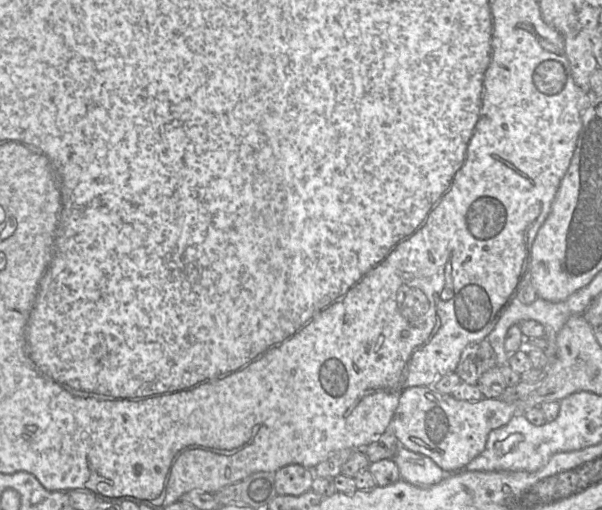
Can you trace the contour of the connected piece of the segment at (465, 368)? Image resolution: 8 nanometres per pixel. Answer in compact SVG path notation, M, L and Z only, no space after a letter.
M488 338L468 344L462 351L455 372L470 385L476 385L479 378L497 365L497 355Z

